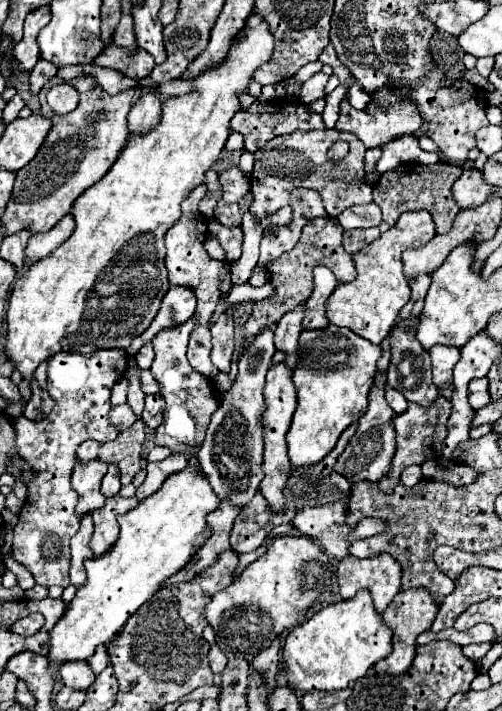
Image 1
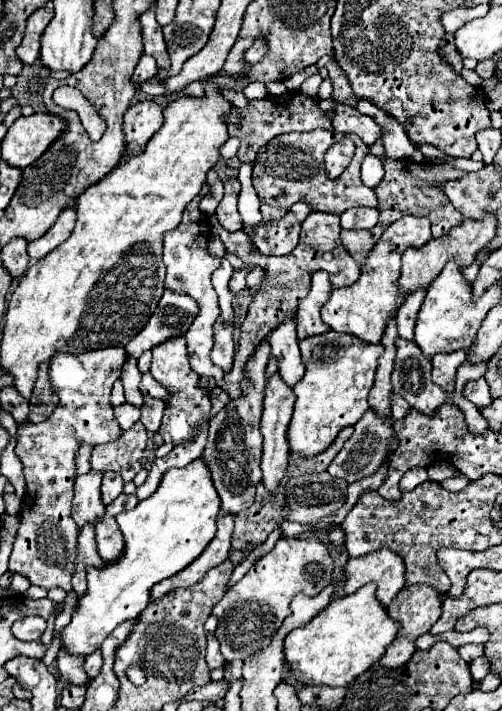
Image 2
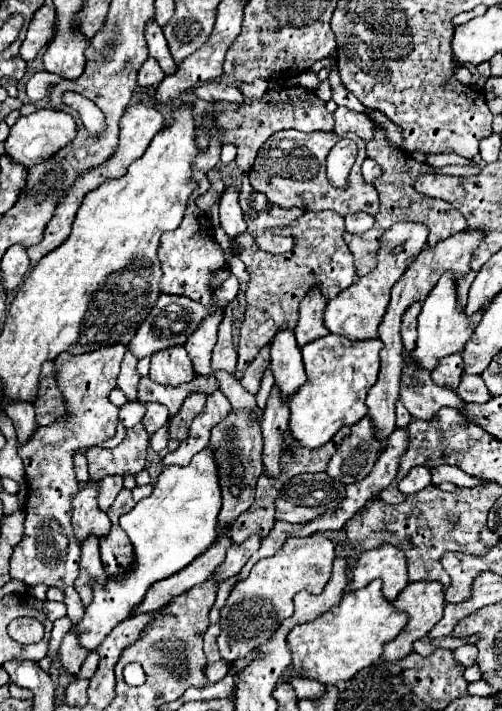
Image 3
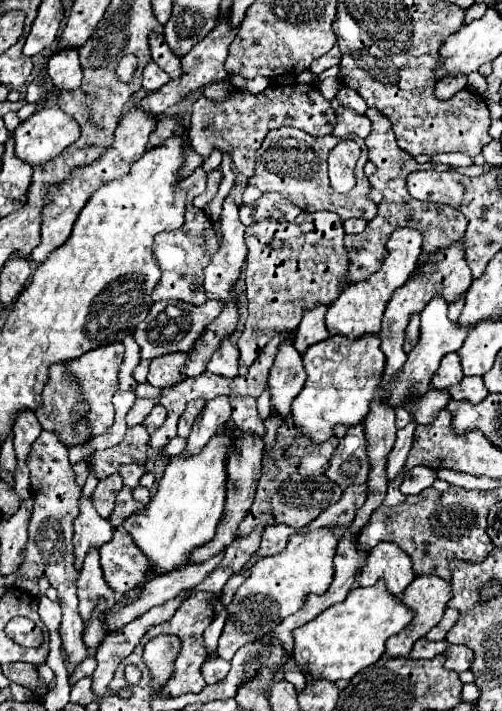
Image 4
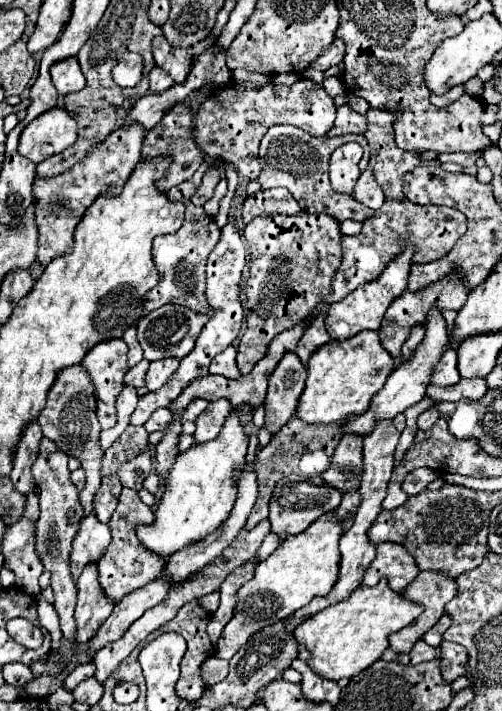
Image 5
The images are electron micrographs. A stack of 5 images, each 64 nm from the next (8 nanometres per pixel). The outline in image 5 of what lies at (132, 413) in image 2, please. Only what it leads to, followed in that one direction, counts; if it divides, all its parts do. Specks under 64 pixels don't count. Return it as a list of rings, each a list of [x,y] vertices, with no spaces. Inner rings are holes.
[[[228,220],[226,226],[222,228],[220,242],[216,244],[216,248],[212,250],[212,254],[208,256],[208,264],[206,264],[206,298],[208,298],[208,304],[216,310],[216,314],[208,320],[208,324],[204,326],[204,330],[196,338],[194,350],[188,356],[184,356],[184,360],[180,360],[180,368],[170,378],[170,382],[164,388],[160,388],[156,392],[146,394],[146,396],[140,398],[136,410],[130,416],[130,424],[142,426],[156,408],[168,406],[182,392],[184,386],[188,386],[192,380],[196,380],[200,376],[206,376],[212,358],[218,352],[226,350],[234,342],[234,338],[238,336],[238,332],[242,328],[242,304],[240,304],[240,296],[238,296],[238,292],[240,292],[238,284],[240,284],[240,278],[242,278],[244,264],[246,264],[246,246],[244,246],[244,240],[242,240],[240,230],[234,224],[234,220]]]

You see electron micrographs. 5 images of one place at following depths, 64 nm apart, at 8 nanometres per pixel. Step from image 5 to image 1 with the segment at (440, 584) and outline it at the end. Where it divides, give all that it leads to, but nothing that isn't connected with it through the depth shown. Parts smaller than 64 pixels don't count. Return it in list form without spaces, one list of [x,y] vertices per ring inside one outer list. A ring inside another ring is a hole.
[[[412,588],[412,590],[404,590],[398,592],[398,596],[390,602],[390,606],[386,608],[386,612],[382,614],[382,622],[386,626],[390,626],[392,630],[392,642],[394,642],[394,650],[390,656],[386,656],[384,660],[376,662],[376,672],[378,674],[392,674],[392,676],[402,676],[404,672],[408,672],[408,668],[412,666],[412,660],[416,656],[416,638],[418,634],[422,634],[424,630],[430,628],[434,616],[438,612],[438,604],[430,598],[430,594],[424,588]]]

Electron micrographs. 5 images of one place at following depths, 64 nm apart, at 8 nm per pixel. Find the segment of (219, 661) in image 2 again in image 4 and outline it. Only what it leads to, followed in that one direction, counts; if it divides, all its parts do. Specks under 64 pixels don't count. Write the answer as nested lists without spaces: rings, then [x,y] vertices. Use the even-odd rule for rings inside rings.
[[[222,610],[204,631],[204,641],[210,656],[217,656],[218,639],[220,638],[226,622],[226,612]]]

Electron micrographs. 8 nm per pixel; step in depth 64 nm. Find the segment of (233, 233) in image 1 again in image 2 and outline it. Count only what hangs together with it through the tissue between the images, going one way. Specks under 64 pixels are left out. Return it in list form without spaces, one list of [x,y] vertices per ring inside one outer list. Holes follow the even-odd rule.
[[[312,212],[308,216],[308,220],[302,222],[302,232],[300,232],[300,242],[298,246],[280,258],[264,258],[258,252],[252,252],[250,248],[250,240],[248,236],[238,230],[238,232],[228,232],[224,228],[216,228],[216,224],[212,226],[212,234],[218,232],[222,244],[226,246],[226,250],[230,254],[236,254],[244,264],[254,264],[260,266],[264,270],[264,284],[262,284],[262,292],[254,296],[248,316],[242,324],[242,334],[238,340],[238,352],[234,356],[234,366],[232,370],[224,376],[226,382],[234,382],[238,384],[242,380],[242,368],[248,360],[248,356],[254,352],[254,348],[268,338],[268,334],[272,332],[270,328],[276,328],[278,324],[282,324],[286,318],[296,316],[296,308],[298,302],[308,296],[308,288],[310,288],[310,278],[312,272],[316,270],[326,270],[332,276],[332,284],[334,288],[342,288],[342,286],[350,286],[352,282],[358,280],[360,276],[360,268],[356,264],[356,260],[346,252],[346,248],[340,242],[340,218],[332,216],[332,214],[322,214],[322,212]]]

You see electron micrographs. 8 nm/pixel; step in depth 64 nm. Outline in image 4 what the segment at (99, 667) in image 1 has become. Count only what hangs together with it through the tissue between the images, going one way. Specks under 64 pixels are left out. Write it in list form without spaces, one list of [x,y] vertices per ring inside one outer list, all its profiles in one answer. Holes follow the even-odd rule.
[[[88,656],[88,658],[72,672],[70,684],[76,684],[78,680],[82,680],[82,678],[86,678],[86,676],[92,676],[94,670],[96,670],[96,658],[94,658],[94,656]]]

